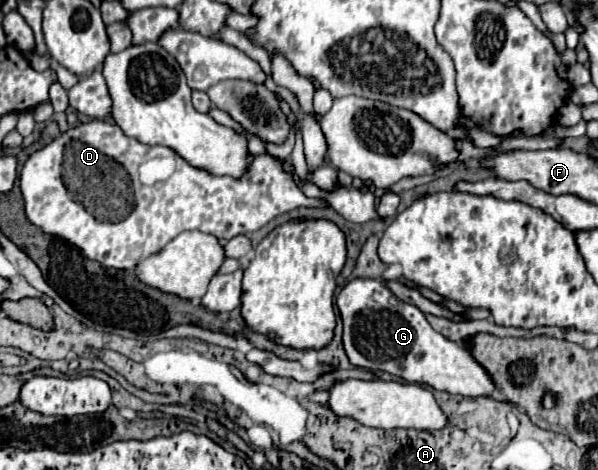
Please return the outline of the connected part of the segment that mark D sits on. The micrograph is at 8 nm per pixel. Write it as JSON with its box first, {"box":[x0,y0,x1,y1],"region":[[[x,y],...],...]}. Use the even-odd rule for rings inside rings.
{"box":[21,119,329,271],"region":[[[101,119],[79,123],[33,153],[21,169],[21,191],[33,225],[77,245],[105,267],[129,271],[181,231],[199,229],[229,241],[297,207],[329,207],[325,199],[305,197],[281,169],[281,161],[271,155],[255,157],[247,177],[213,177],[191,167],[173,149],[151,149]],[[151,157],[153,171],[143,177],[141,165]]]}

